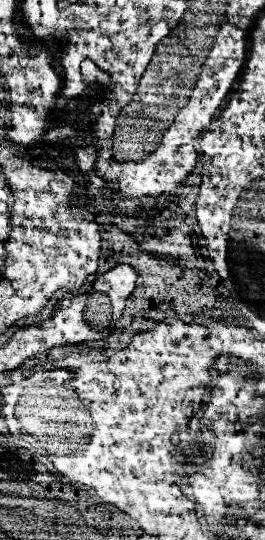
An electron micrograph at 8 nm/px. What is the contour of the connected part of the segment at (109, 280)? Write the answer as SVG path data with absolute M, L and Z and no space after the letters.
M116 265L114 269L106 271L104 275L100 275L90 289L94 291L100 291L100 293L106 293L110 305L112 305L112 317L114 321L122 315L124 311L124 303L128 299L128 295L134 291L136 287L136 279L138 279L138 273L134 271L134 267L130 265Z

